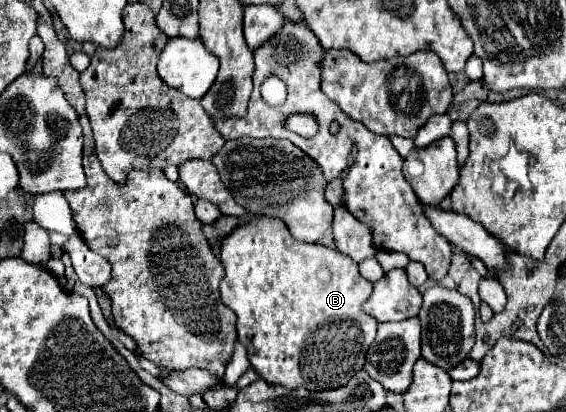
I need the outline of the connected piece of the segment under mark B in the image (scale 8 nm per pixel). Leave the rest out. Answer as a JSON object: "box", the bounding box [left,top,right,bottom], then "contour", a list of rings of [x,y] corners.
{"box":[219,215,377,391],"contour":[[[247,215],[245,225],[233,229],[221,241],[219,259],[225,267],[221,299],[235,311],[239,343],[247,349],[253,369],[267,383],[279,383],[287,389],[307,387],[311,391],[319,389],[321,383],[341,387],[363,367],[367,349],[375,339],[377,319],[363,311],[363,303],[371,295],[371,281],[359,273],[357,263],[347,255],[319,243],[295,241],[279,219]]]}

